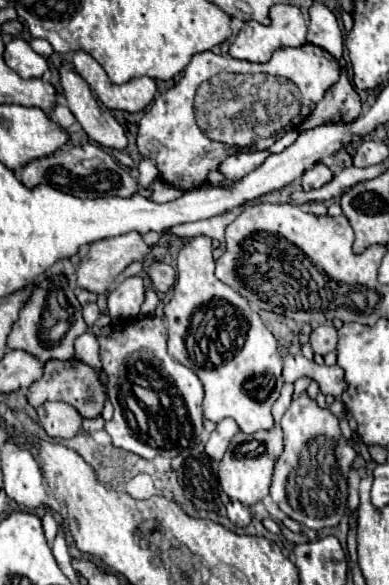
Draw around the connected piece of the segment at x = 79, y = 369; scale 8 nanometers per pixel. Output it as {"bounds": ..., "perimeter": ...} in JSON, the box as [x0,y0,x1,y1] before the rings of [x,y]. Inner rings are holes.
{"bounds":[27,360,107,418],"perimeter":[[[49,360],[45,362],[43,368],[43,376],[29,386],[29,394],[27,394],[27,402],[33,408],[39,408],[39,404],[47,402],[47,400],[61,400],[71,404],[83,418],[97,418],[103,412],[103,404],[107,400],[107,392],[105,392],[105,384],[99,378],[99,370],[81,362],[81,360]]]}

